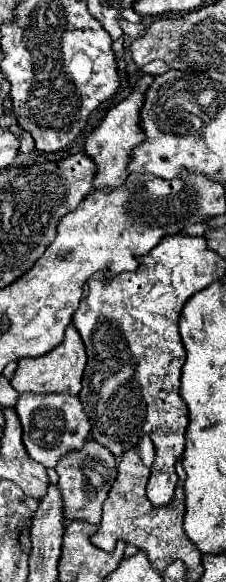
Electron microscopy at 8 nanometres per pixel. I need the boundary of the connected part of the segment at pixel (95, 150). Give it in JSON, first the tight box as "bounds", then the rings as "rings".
{"bounds":[85,76,153,190],"rings":[[[143,76],[139,80],[135,92],[129,98],[125,98],[123,102],[119,102],[117,106],[113,106],[107,112],[107,116],[103,118],[103,122],[85,140],[85,154],[95,162],[95,178],[93,178],[95,190],[105,190],[105,188],[113,190],[125,182],[127,158],[129,158],[131,150],[143,140],[143,132],[139,132],[137,120],[139,120],[139,106],[143,104],[143,90],[147,90],[147,84],[151,84],[151,82],[153,82],[153,76]]]}

